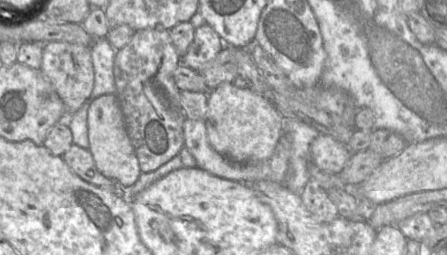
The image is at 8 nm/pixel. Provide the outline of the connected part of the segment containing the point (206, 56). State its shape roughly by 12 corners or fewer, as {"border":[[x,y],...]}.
{"border":[[207,24],[194,40],[180,65],[200,71],[225,46]]}

